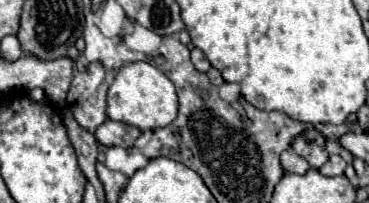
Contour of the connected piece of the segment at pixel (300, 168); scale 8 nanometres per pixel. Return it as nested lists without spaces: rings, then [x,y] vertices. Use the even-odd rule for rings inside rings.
[[[286,150],[280,154],[280,164],[286,174],[306,174],[310,170],[310,164],[300,158],[294,150]]]

